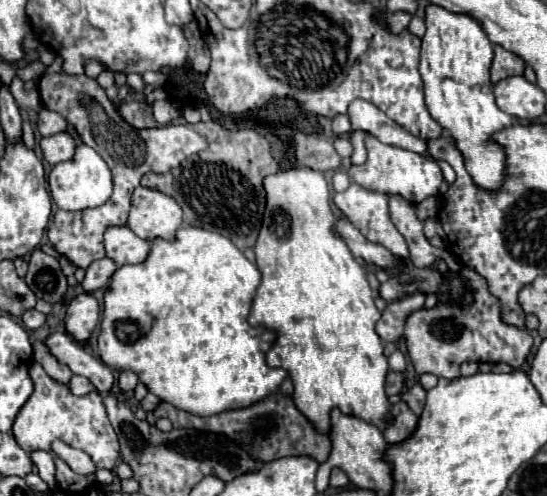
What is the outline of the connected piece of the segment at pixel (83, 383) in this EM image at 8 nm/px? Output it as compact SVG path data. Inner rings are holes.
M73 375L71 383L69 383L69 389L73 395L87 395L93 391L93 383L85 377L79 377L79 375Z

